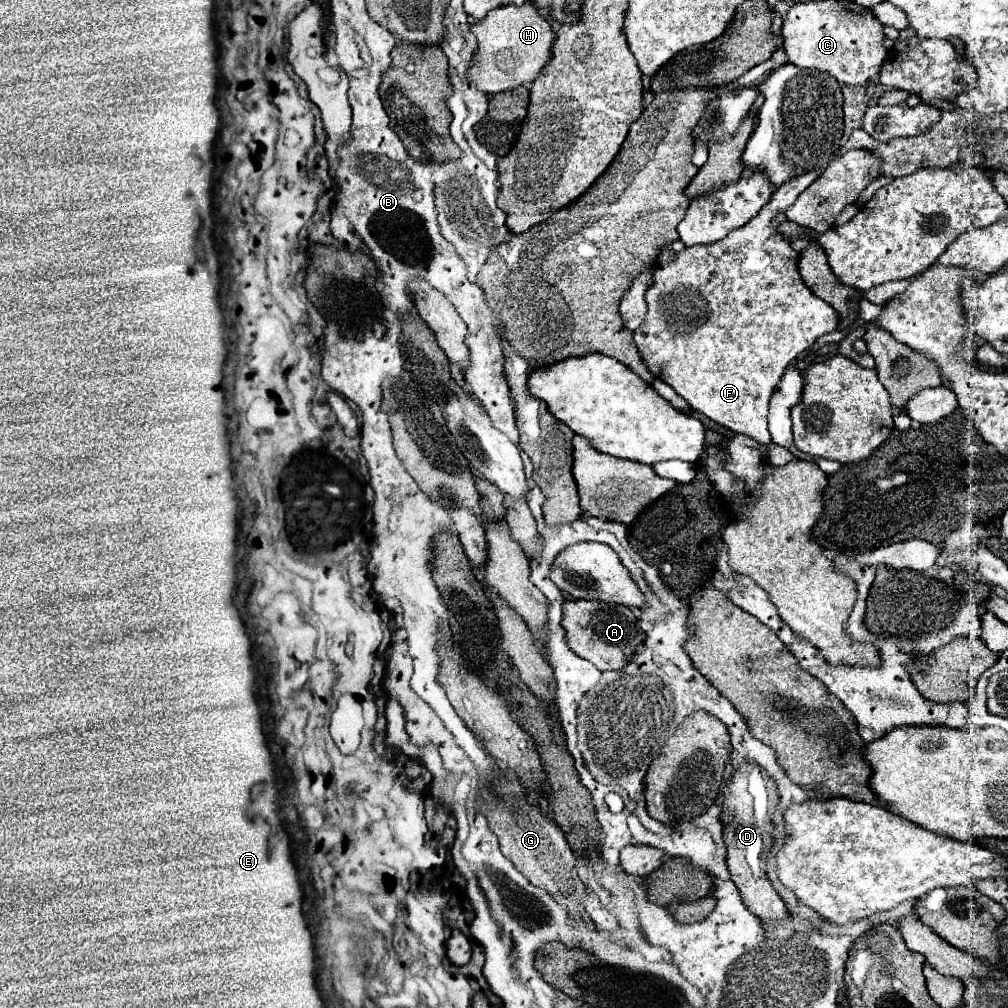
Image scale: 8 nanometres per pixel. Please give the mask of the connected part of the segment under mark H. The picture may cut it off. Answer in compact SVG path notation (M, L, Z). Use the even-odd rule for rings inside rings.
M531 1L521 7L505 5L493 9L483 21L473 23L471 31L479 41L479 53L477 63L469 69L469 77L483 93L495 95L519 85L533 83L535 77L539 77L539 71L545 69L547 61L551 61L555 33L551 31L549 21L539 15Z

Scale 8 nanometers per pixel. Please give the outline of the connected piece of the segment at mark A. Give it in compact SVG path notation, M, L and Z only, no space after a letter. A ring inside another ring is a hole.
M567 599L563 605L563 627L571 649L597 665L601 671L619 671L627 665L627 659L635 655L635 649L643 645L643 629L637 625L637 617L629 607L609 605L601 601Z

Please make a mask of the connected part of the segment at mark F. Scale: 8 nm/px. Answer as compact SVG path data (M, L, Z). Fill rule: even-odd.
M815 169L793 177L773 193L771 201L749 221L749 225L743 225L743 229L735 229L723 241L711 245L687 247L677 253L671 263L657 267L653 273L653 285L645 293L649 305L647 319L635 331L639 355L657 379L671 385L695 411L739 435L759 441L761 445L771 443L767 429L769 397L787 365L797 359L799 353L807 351L821 335L837 331L841 321L839 313L827 301L815 297L815 293L803 283L797 273L799 253L793 251L787 239L775 233L779 221L785 221L783 211L795 203L797 195L821 173L823 169Z

